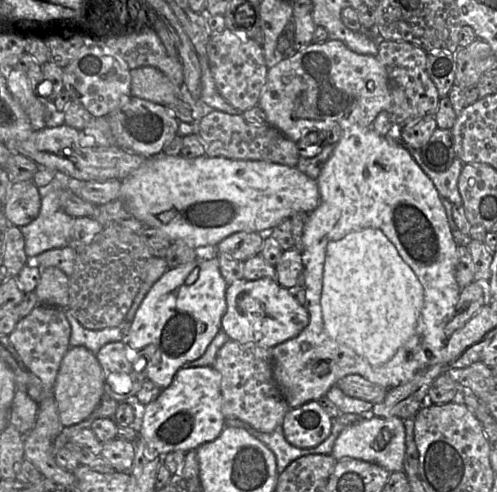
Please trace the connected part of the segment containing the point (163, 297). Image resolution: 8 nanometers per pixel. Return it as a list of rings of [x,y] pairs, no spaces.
[[[217,258],[196,259],[167,271],[151,287],[135,317],[125,330],[124,342],[136,352],[149,345],[156,348],[156,354],[148,353],[146,379],[164,390],[173,381],[177,371],[187,363],[200,358],[215,336],[221,331],[221,321],[227,310],[227,284],[221,275]]]

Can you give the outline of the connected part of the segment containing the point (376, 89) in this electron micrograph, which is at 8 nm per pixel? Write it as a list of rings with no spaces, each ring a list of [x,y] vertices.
[[[328,39],[322,43],[313,42],[291,57],[268,67],[258,105],[265,112],[268,124],[296,143],[311,131],[326,131],[337,124],[342,130],[352,125],[372,128],[381,111],[390,112],[392,97],[386,71],[377,56],[355,53],[342,41]]]

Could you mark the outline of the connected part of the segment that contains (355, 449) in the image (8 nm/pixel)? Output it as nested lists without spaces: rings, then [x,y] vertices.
[[[360,416],[363,417],[359,421],[341,431],[335,441],[331,455],[337,461],[343,458],[353,458],[375,463],[390,473],[403,471],[406,451],[404,421],[398,417]]]

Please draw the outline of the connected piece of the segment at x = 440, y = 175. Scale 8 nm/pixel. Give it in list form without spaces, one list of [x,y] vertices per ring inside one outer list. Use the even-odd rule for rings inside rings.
[[[410,146],[406,147],[415,162],[433,182],[439,195],[449,200],[452,204],[462,205],[462,198],[458,190],[458,179],[464,163],[458,157],[455,157],[447,170],[436,172],[428,168],[423,162],[420,150],[416,150]]]

